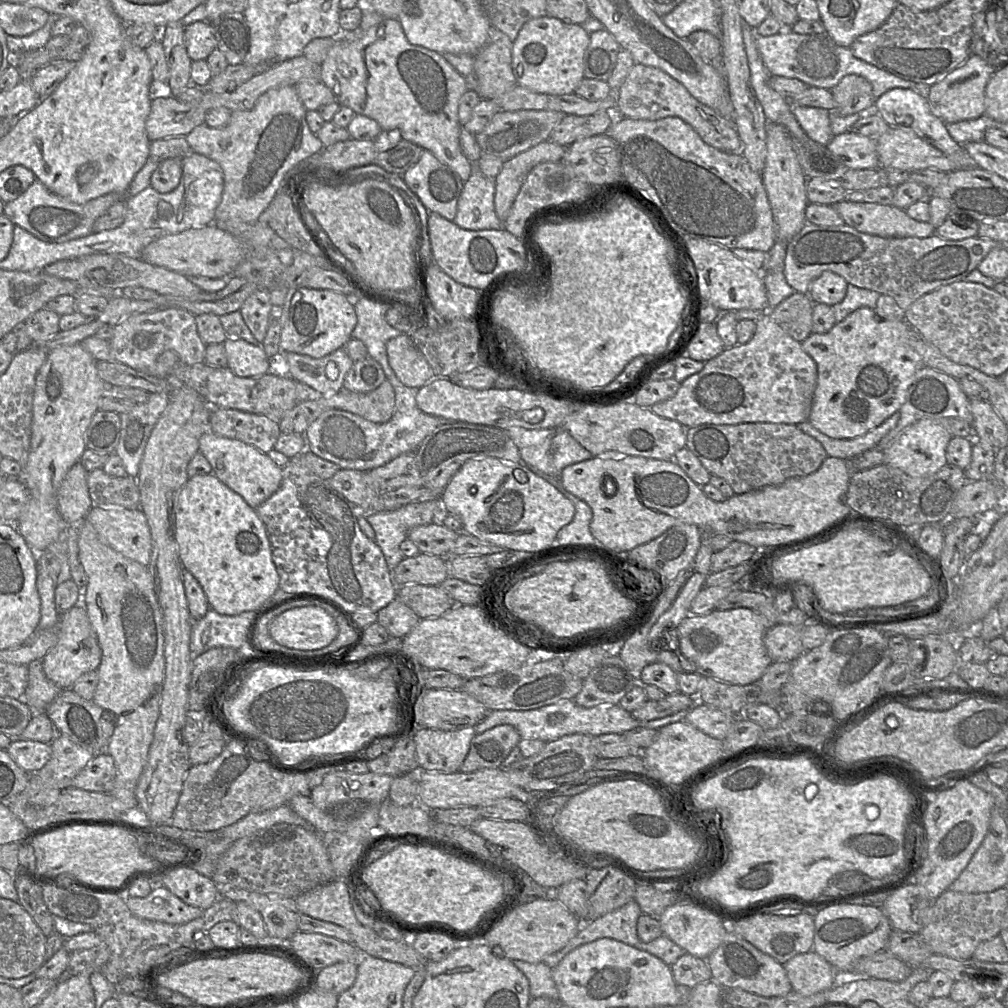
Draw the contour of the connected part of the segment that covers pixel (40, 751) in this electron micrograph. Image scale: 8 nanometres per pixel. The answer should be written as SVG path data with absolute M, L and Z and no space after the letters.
M12 739L6 751L22 770L31 774L42 769L49 761L52 747L50 743Z

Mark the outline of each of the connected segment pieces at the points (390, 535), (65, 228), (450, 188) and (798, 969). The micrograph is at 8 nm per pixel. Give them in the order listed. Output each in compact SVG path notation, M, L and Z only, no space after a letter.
M439 497L431 501L410 503L390 511L368 512L365 515L375 531L374 541L385 557L392 579L394 569L404 559L400 545L407 539L409 531L417 526L441 522L442 513Z
M35 180L21 196L4 204L3 214L15 226L41 241L62 243L91 234L94 222L124 197L125 194L112 192L80 205L51 192L42 182Z
M423 149L419 161L403 174L402 179L428 211L454 220L463 182L431 152Z
M813 950L798 954L783 965L793 990L804 996L827 991L851 977L837 971Z

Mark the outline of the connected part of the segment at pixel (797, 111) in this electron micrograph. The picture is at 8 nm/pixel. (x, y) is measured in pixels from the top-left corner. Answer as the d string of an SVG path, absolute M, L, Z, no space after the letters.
M793 105L792 113L805 134L813 141L827 146L833 139L830 111L822 108Z

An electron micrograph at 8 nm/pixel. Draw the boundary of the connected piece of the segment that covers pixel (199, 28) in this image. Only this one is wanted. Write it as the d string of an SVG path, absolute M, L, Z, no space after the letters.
M198 21L184 27L185 46L192 62L206 60L217 49L213 26L208 21Z

